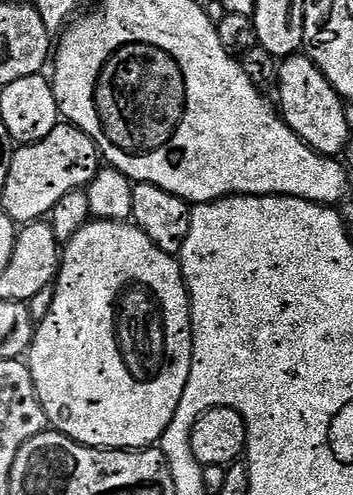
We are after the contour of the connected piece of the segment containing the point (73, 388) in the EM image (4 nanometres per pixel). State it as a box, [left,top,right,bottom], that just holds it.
[28,219,194,450]

